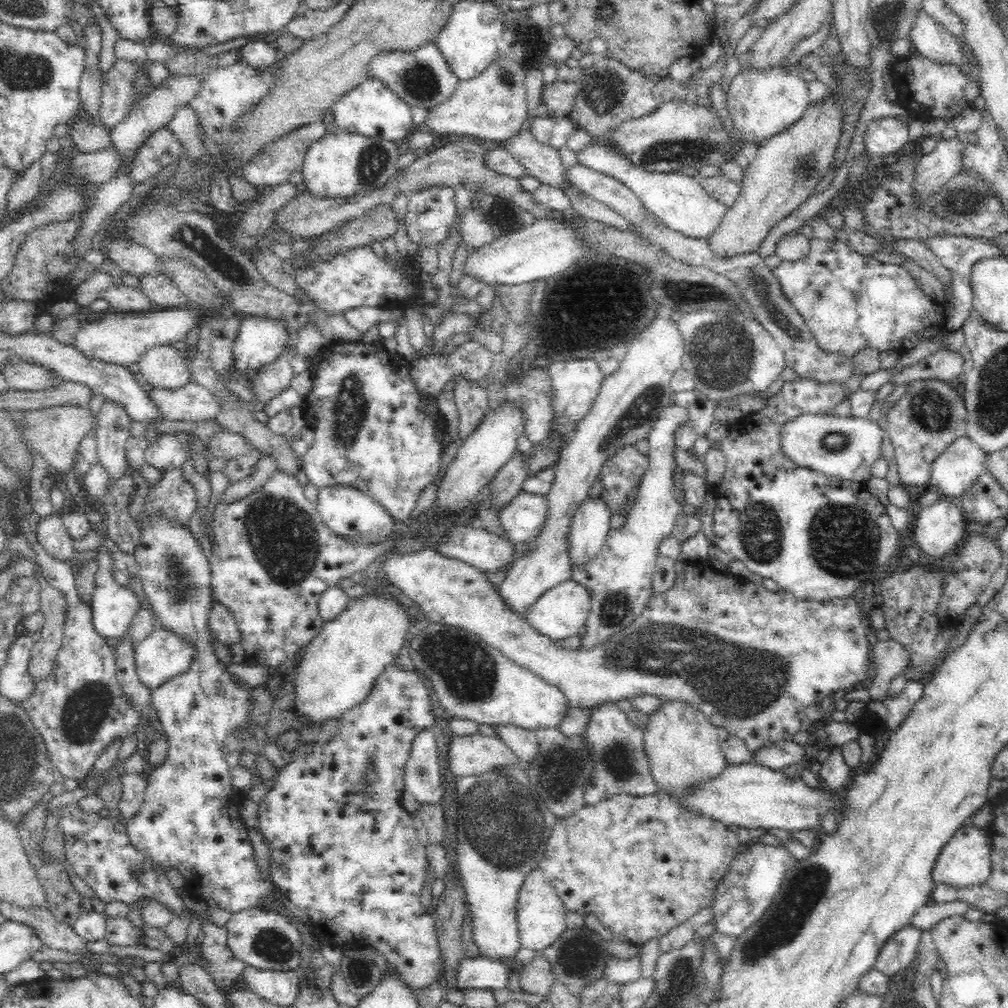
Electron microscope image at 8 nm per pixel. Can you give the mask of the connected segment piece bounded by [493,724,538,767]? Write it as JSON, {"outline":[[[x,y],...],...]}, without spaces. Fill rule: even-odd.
{"outline":[[[495,724],[493,727],[497,737],[520,757],[523,767],[536,754],[538,743],[534,730],[513,724]]]}

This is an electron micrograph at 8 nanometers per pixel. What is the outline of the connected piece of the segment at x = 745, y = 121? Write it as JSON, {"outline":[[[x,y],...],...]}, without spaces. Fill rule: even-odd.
{"outline":[[[784,63],[772,70],[740,69],[728,88],[727,109],[743,144],[759,146],[764,140],[784,133],[784,130],[799,122],[810,104],[808,84],[795,72],[783,72],[782,65]]]}

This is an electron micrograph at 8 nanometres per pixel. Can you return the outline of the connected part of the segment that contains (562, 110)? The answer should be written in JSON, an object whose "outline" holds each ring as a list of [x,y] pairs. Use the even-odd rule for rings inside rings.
{"outline":[[[556,80],[544,85],[541,100],[546,103],[548,111],[556,115],[568,115],[574,106],[578,87],[572,80]]]}

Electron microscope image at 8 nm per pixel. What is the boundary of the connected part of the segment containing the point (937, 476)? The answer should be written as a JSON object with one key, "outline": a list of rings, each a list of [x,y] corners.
{"outline":[[[967,436],[958,438],[934,458],[930,466],[930,478],[926,485],[930,490],[940,492],[943,498],[959,501],[961,494],[975,483],[976,478],[982,476],[982,472],[986,472],[984,469],[986,456],[988,454],[982,452],[980,447],[976,446]]]}

